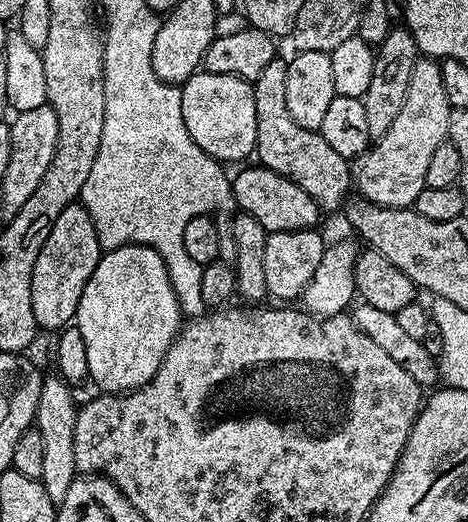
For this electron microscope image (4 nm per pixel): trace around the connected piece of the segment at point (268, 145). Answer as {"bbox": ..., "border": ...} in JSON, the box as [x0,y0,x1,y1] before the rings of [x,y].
{"bbox":[253,57,353,212],"border":[[[276,57],[269,61],[261,77],[253,80],[255,92],[253,101],[257,104],[257,141],[255,142],[254,154],[259,155],[258,162],[264,167],[273,169],[289,181],[301,185],[313,201],[317,201],[320,212],[335,211],[348,202],[347,190],[353,187],[353,167],[329,141],[318,131],[301,129],[297,121],[293,121],[289,114],[289,105],[285,105],[285,73],[287,72],[288,60]]]}

